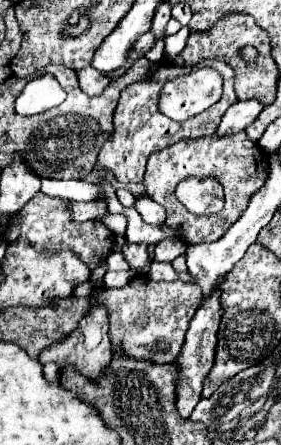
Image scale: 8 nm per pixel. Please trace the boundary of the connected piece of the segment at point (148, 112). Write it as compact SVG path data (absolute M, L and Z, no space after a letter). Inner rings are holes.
M205 60L205 62L199 62L199 66L213 66L215 70L219 70L223 74L223 96L221 96L221 102L219 104L213 104L209 110L201 112L199 116L187 120L187 122L173 122L169 120L167 116L163 116L157 108L157 100L159 100L159 92L163 88L165 82L181 76L181 74L187 74L191 72L191 68L181 68L181 66L159 66L153 76L149 76L147 80L141 80L141 82L135 82L133 86L127 86L123 92L121 92L121 100L117 104L117 110L115 110L115 120L113 120L113 134L109 136L109 142L105 142L105 146L101 148L99 152L99 164L113 172L115 180L121 182L121 184L141 184L143 182L143 176L145 176L145 166L147 166L147 160L153 152L157 150L163 150L179 140L185 140L185 138L203 138L203 136L213 136L217 132L217 122L221 122L221 116L225 114L225 110L237 102L237 96L235 96L235 90L233 90L233 70L221 62L221 60Z

